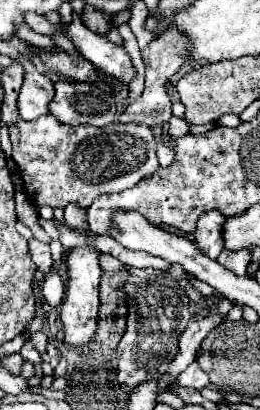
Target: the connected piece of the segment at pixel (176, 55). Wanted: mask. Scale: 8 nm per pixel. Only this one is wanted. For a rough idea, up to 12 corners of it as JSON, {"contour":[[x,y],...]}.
{"contour":[[175,29],[143,51],[145,89],[121,123],[155,127],[171,117],[165,83],[185,63]]}

